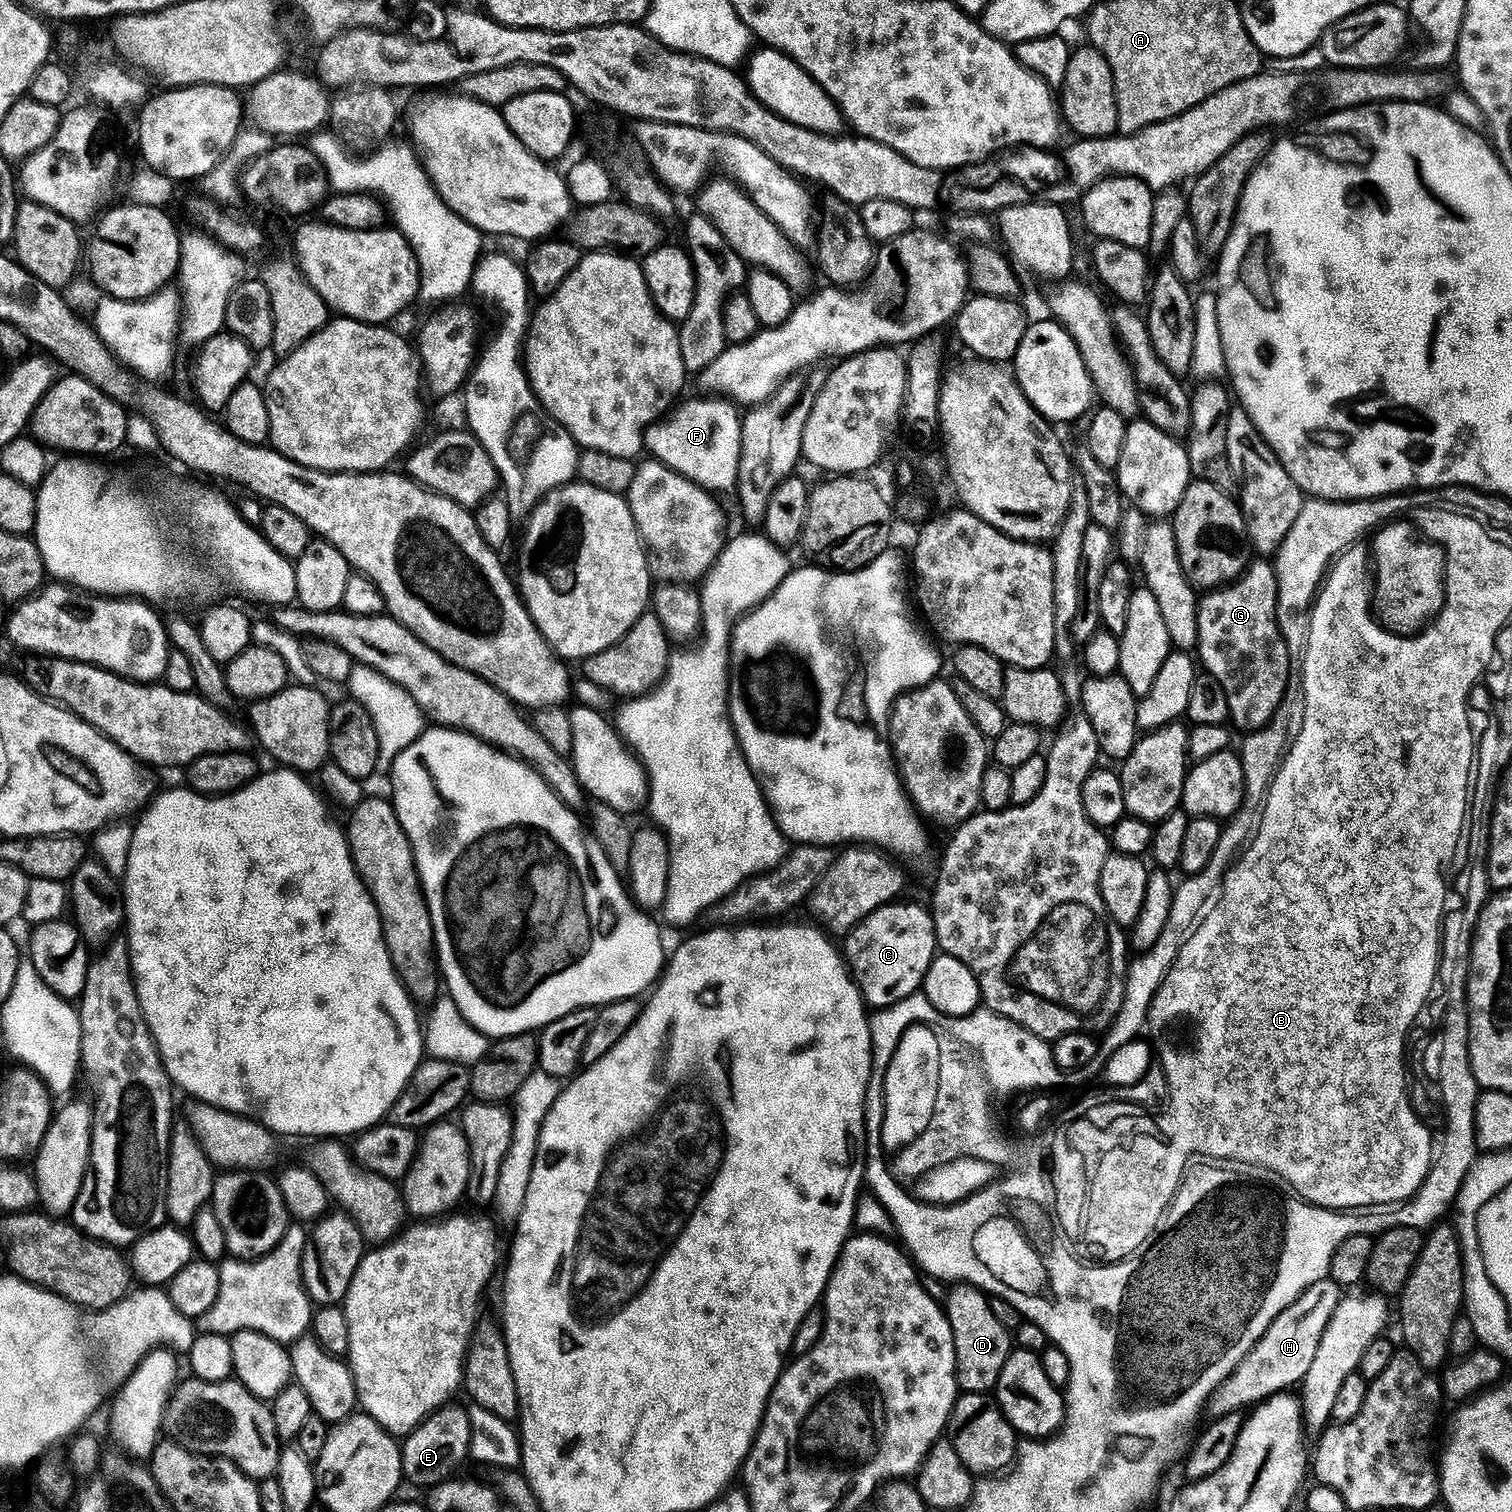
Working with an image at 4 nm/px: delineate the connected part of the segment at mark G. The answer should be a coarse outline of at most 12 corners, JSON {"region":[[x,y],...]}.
{"region":[[1267,559],[1199,597],[1196,648],[1244,734],[1288,689]]}

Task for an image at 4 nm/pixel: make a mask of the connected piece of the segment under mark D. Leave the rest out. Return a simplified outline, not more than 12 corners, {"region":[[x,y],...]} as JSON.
{"region":[[979,1287],[942,1307],[961,1393],[991,1393],[1013,1337]]}

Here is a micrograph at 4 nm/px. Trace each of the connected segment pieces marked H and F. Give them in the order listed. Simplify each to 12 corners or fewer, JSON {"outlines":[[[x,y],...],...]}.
{"outlines":[[[1319,1280],[1206,1405],[1213,1419],[1303,1383],[1342,1299]],[[730,399],[673,407],[644,434],[659,463],[731,493],[742,412]]]}

